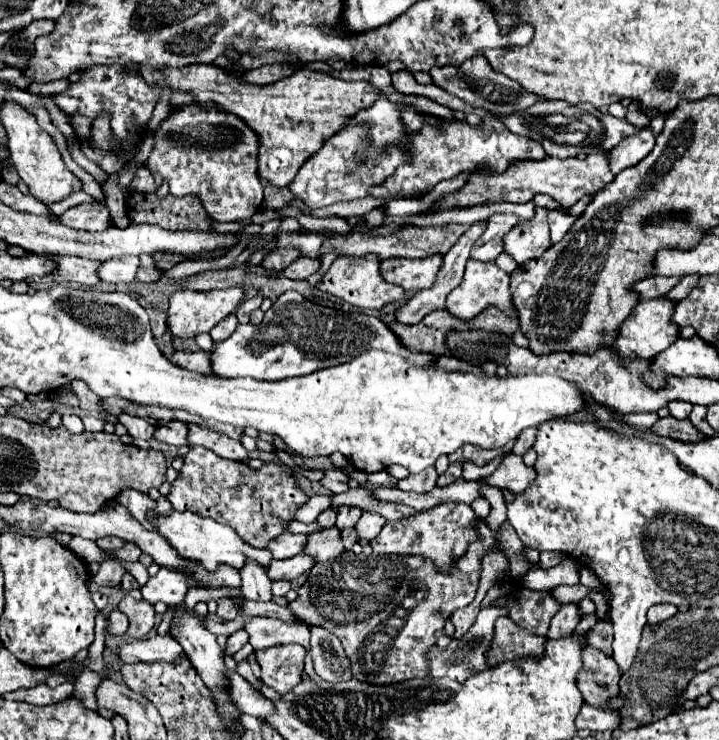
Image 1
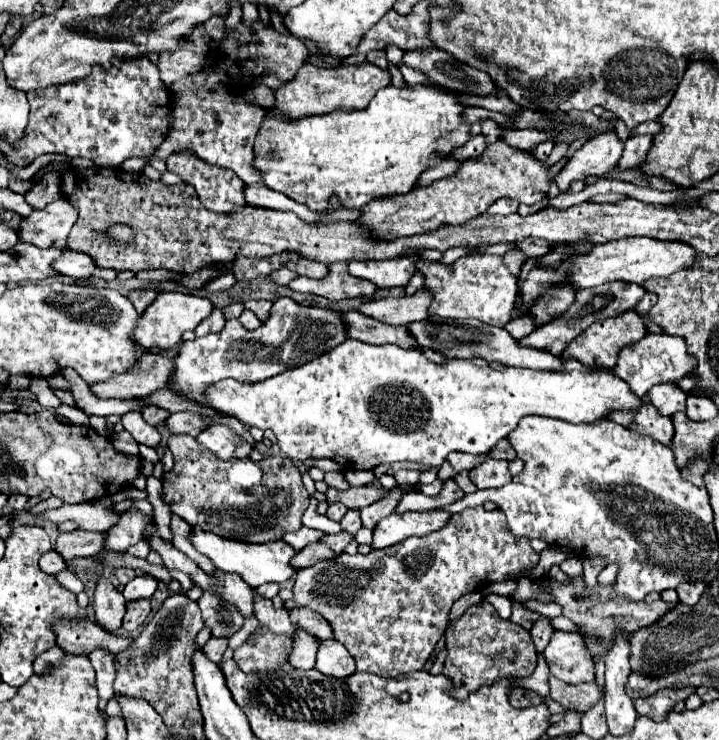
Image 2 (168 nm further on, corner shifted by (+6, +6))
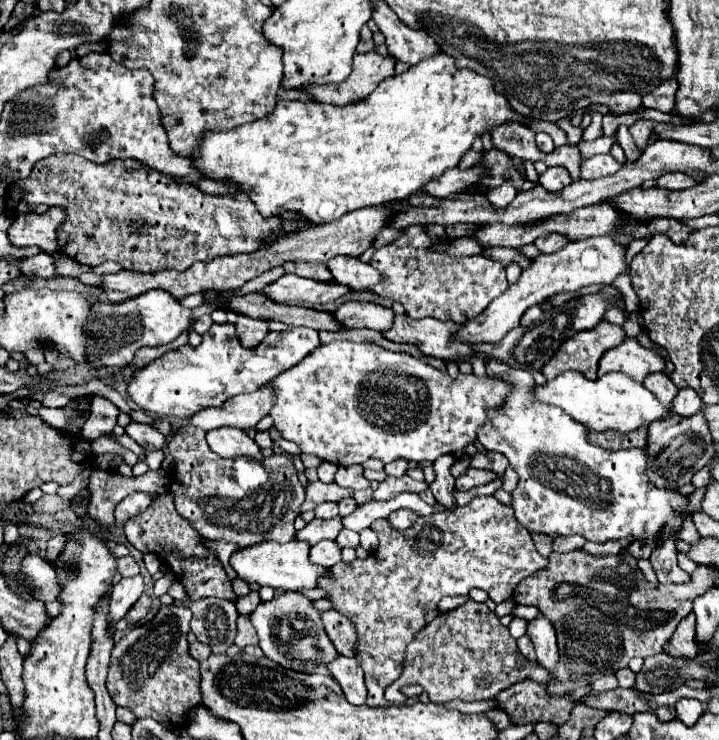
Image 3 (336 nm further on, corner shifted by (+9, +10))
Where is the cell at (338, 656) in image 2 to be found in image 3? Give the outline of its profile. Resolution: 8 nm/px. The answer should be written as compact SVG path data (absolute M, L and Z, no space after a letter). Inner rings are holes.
M336 655L336 659L326 665L326 669L342 685L344 695L352 705L360 706L366 703L367 687L364 671L360 669L360 665L356 665L354 657Z

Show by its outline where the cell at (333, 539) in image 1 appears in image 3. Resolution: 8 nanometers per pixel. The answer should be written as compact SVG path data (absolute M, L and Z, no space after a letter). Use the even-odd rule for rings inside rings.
M342 529L340 533L338 533L338 537L336 537L336 543L340 545L340 549L342 547L358 547L358 533L354 533L354 531L348 531L348 529Z

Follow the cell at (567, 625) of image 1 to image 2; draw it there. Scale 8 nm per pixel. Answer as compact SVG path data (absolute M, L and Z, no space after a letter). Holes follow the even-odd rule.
M541 617L541 619L533 625L533 629L531 629L529 633L531 633L531 639L533 639L535 651L541 653L541 651L547 647L551 635L553 635L553 627L549 625L549 619L547 619L547 617Z

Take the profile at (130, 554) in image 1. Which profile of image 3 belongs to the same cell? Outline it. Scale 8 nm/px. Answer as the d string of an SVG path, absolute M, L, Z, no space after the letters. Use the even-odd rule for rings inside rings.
M132 493L126 499L122 499L116 505L116 525L124 525L132 517L140 515L148 505L152 503L152 497L148 493Z

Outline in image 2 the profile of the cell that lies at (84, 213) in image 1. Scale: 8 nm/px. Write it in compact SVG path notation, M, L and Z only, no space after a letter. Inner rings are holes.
M59 197L43 211L33 211L27 219L23 219L23 225L17 235L21 241L31 243L35 247L65 249L67 235L75 221L77 209L65 197Z

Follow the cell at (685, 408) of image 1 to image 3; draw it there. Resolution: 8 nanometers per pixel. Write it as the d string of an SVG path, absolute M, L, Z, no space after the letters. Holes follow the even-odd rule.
M666 373L648 375L648 377L644 379L644 385L652 391L652 395L654 395L664 407L672 407L672 401L674 401L674 397L676 397L678 391L680 391Z

